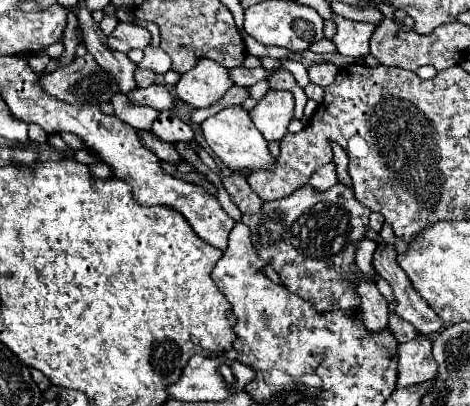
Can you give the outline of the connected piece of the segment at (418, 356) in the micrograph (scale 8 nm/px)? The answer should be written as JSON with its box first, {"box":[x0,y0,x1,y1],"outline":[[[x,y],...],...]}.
{"box":[399,335,437,387],"outline":[[[417,335],[413,341],[399,345],[399,381],[403,387],[423,383],[437,375],[431,347],[433,341],[425,335]]]}

